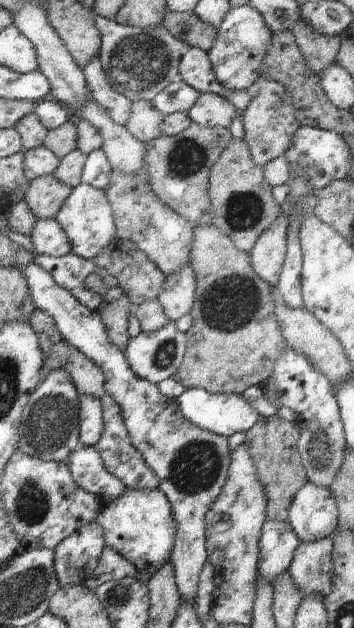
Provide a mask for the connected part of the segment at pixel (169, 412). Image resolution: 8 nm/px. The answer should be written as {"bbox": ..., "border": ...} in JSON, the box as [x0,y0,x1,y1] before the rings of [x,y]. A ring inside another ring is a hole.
{"bbox":[22,262,232,603],"border":[[[34,262],[30,263],[22,271],[22,274],[26,277],[35,308],[48,313],[54,319],[56,328],[63,336],[63,340],[75,346],[80,352],[83,352],[104,373],[105,391],[114,399],[116,404],[119,404],[122,418],[129,432],[131,445],[140,451],[146,464],[154,471],[159,480],[158,489],[165,494],[165,497],[171,504],[173,519],[177,524],[177,534],[175,535],[170,561],[173,564],[175,581],[181,602],[194,603],[198,590],[199,574],[208,560],[205,545],[205,516],[227,482],[231,463],[232,451],[230,451],[228,446],[228,438],[202,430],[195,424],[192,424],[180,412],[180,407],[174,397],[162,395],[157,385],[136,376],[130,370],[124,353],[108,340],[105,326],[98,311],[93,311],[80,304],[71,292],[54,282],[50,274],[42,270]]]}

